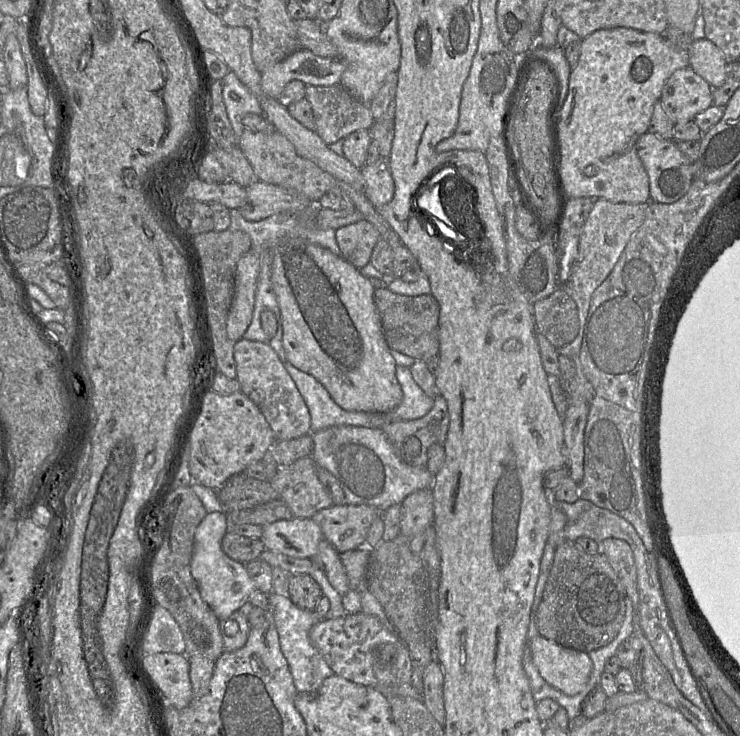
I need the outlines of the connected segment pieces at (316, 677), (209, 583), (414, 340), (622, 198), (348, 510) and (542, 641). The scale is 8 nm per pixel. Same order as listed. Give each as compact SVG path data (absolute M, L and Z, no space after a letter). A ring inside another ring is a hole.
M270 592L267 594L267 598L274 616L280 648L288 662L298 693L309 693L317 690L326 678L334 675L333 670L320 652L312 645L309 638L310 629L322 618L315 610L303 610L296 606L287 593L276 594Z
M208 513L196 528L191 560L191 574L197 582L201 598L221 622L239 610L256 589L246 565L229 558L222 550L222 539L229 528L230 521L227 513Z
M388 287L377 288L374 302L390 349L424 362L439 354L439 305L431 294L408 296L394 293Z
M617 27L597 30L582 39L578 62L570 73L568 93L561 108L561 118L559 122L559 137L562 155L560 173L569 198L604 198L611 202L635 204L647 204L650 202L649 179L638 156L636 142L642 134L648 131L654 106L658 101L660 101L661 91L665 82L676 70L687 66L689 66L688 51L681 50L674 45L671 45L661 36L661 34L640 32L631 28Z
M332 505L311 517L321 528L324 540L340 554L358 547L366 547L369 528L381 513L374 507L359 505Z
M539 634L527 647L533 664L550 686L569 696L584 689L592 670L588 653L564 648Z

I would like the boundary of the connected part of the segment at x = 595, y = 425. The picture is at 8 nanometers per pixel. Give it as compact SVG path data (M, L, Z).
M595 395L584 430L584 475L578 483L578 495L625 519L633 526L645 549L652 552L640 477L640 429L639 412Z

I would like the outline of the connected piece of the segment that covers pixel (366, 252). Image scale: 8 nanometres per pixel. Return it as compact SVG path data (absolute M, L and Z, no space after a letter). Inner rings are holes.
M366 219L336 230L342 257L358 269L369 264L373 248L380 238L378 229Z

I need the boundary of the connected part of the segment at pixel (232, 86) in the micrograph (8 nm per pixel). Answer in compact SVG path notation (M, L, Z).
M233 71L221 80L222 95L228 118L231 122L235 138L236 146L238 139L246 128L242 119L247 113L262 115L261 105L256 96L237 78Z

